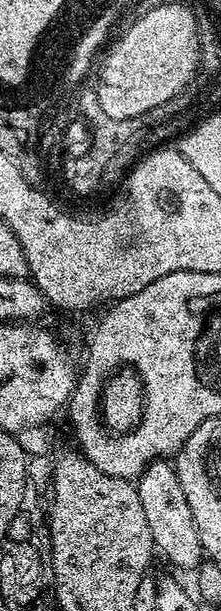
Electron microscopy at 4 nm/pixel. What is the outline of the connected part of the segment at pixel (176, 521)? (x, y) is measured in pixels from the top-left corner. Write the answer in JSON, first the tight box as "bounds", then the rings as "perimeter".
{"bounds":[136,458,204,569],"perimeter":[[[159,458],[146,467],[145,473],[138,477],[136,487],[140,494],[140,506],[144,506],[144,518],[148,518],[148,530],[154,539],[155,549],[170,564],[178,568],[197,569],[203,563],[204,553],[200,534],[196,530],[196,518],[192,518],[192,506],[188,506],[188,498],[184,495],[184,486],[180,486],[180,478],[175,465],[169,459]]]}

